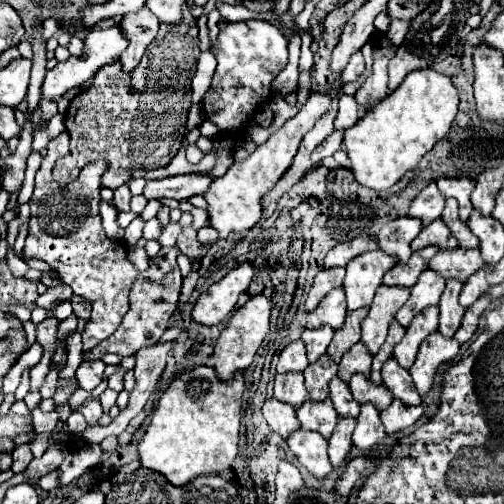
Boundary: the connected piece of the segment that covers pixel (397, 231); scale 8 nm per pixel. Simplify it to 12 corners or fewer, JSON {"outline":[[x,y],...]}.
{"outline":[[413,216],[387,222],[377,234],[383,252],[401,262],[423,224]]}

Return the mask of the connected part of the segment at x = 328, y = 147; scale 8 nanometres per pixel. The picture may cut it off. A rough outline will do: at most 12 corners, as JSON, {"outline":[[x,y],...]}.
{"outline":[[333,132],[313,150],[317,164],[341,148],[343,132]]}

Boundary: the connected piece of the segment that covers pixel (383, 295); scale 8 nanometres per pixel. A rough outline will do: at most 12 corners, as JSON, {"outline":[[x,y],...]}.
{"outline":[[381,284],[361,322],[371,354],[385,342],[389,322],[411,288]]}

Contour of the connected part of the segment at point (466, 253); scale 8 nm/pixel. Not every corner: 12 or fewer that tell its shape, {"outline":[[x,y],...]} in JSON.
{"outline":[[479,248],[439,250],[429,268],[463,282],[483,266]]}

